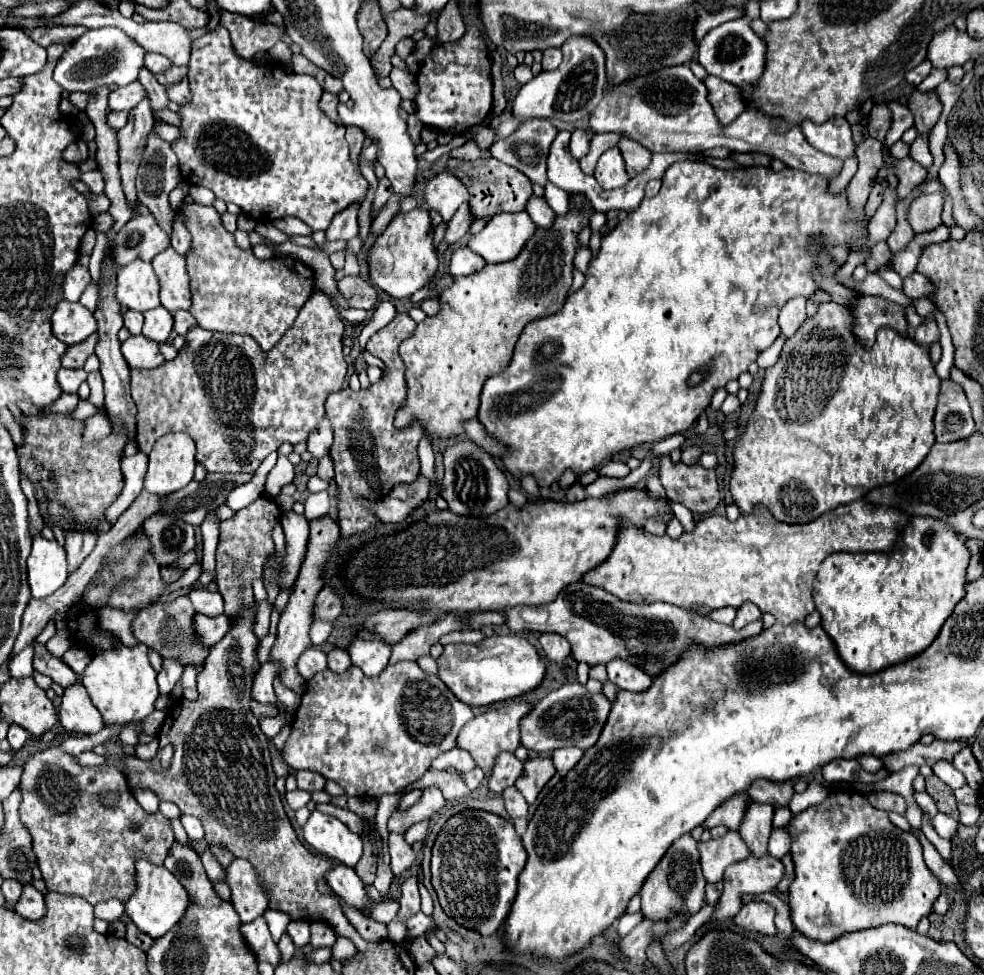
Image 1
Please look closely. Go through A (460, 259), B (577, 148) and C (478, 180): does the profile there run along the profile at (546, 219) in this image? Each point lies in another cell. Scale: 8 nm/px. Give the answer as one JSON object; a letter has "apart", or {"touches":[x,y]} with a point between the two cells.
{"A":"apart","B":"apart","C":{"touches":[526,201]}}

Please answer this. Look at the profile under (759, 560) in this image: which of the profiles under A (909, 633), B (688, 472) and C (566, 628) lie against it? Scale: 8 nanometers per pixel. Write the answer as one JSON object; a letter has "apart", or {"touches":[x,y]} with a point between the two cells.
{"A":{"touches":[852,551]},"B":{"touches":[703,515]},"C":{"touches":[630,601]}}

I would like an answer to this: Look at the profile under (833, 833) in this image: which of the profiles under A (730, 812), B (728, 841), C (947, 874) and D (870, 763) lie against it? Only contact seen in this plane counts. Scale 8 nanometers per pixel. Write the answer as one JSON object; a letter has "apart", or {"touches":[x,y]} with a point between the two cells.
{"A":"apart","B":"apart","C":{"touches":[923,857]},"D":"apart"}

